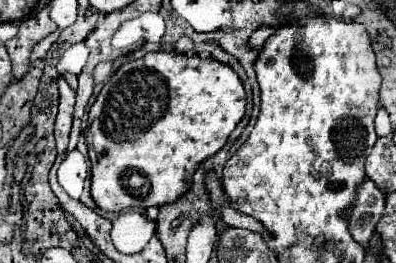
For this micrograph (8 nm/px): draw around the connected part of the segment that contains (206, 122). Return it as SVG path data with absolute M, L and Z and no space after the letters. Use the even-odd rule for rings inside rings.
M159 50L159 52L149 52L143 58L139 58L139 60L123 64L111 76L111 80L105 82L105 86L101 88L95 104L89 108L89 128L87 128L89 138L85 138L85 142L87 142L87 148L89 148L89 160L91 160L91 172L93 172L93 178L91 178L91 196L93 196L95 204L101 210L107 210L107 212L121 212L123 208L133 208L133 206L149 208L149 206L163 206L163 204L175 202L191 186L191 176L193 176L195 168L207 156L213 156L227 142L229 134L233 132L233 128L239 124L239 120L245 114L245 104L247 104L245 90L243 90L243 84L241 84L237 72L231 66L227 66L223 62L217 62L213 58L203 60L199 56L187 56L187 54Z

